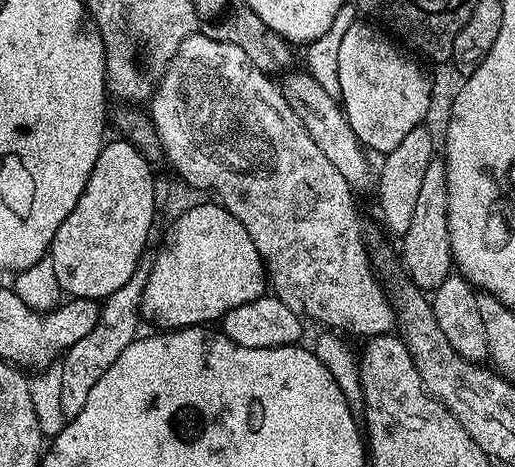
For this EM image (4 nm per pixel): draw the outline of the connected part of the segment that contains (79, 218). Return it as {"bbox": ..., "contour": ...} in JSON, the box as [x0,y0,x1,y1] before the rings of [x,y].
{"bbox":[49,140,158,301],"contour":[[[106,140],[102,145],[99,159],[95,159],[95,167],[91,171],[91,179],[87,179],[87,187],[83,187],[83,195],[79,195],[79,203],[75,203],[71,215],[67,215],[63,223],[59,223],[59,231],[55,233],[50,245],[49,258],[57,281],[62,292],[72,298],[103,301],[129,282],[138,263],[143,259],[149,232],[153,229],[153,213],[158,212],[153,190],[155,174],[145,158],[148,156],[130,141],[116,140]]]}

